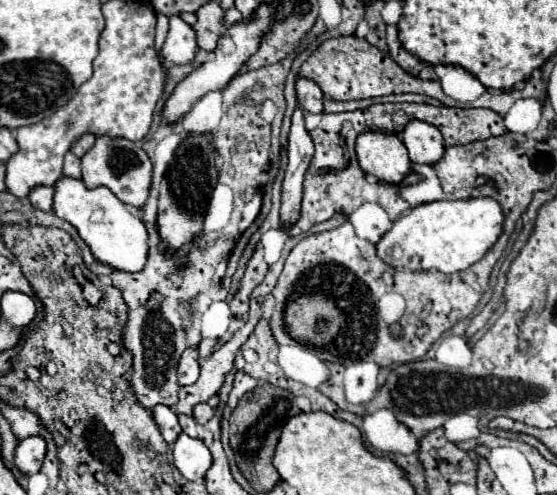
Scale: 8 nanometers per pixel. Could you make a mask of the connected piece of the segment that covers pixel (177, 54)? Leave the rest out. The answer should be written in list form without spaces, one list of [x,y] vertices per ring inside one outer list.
[[[169,16],[169,34],[161,48],[161,56],[171,64],[187,64],[197,54],[195,30],[185,24],[179,16]]]

